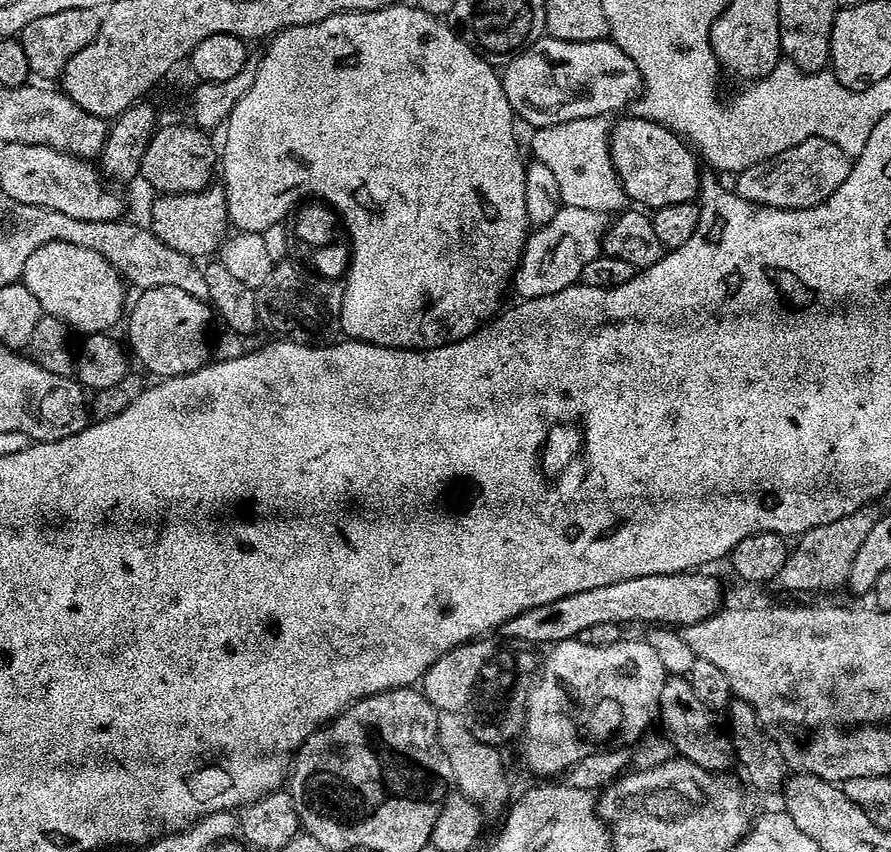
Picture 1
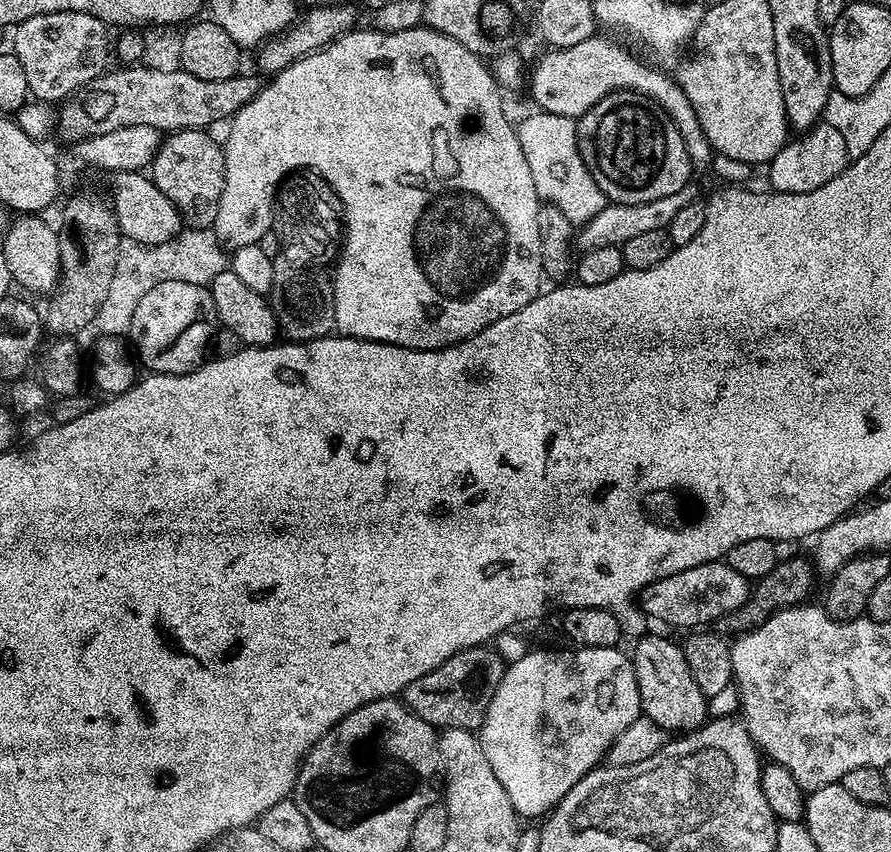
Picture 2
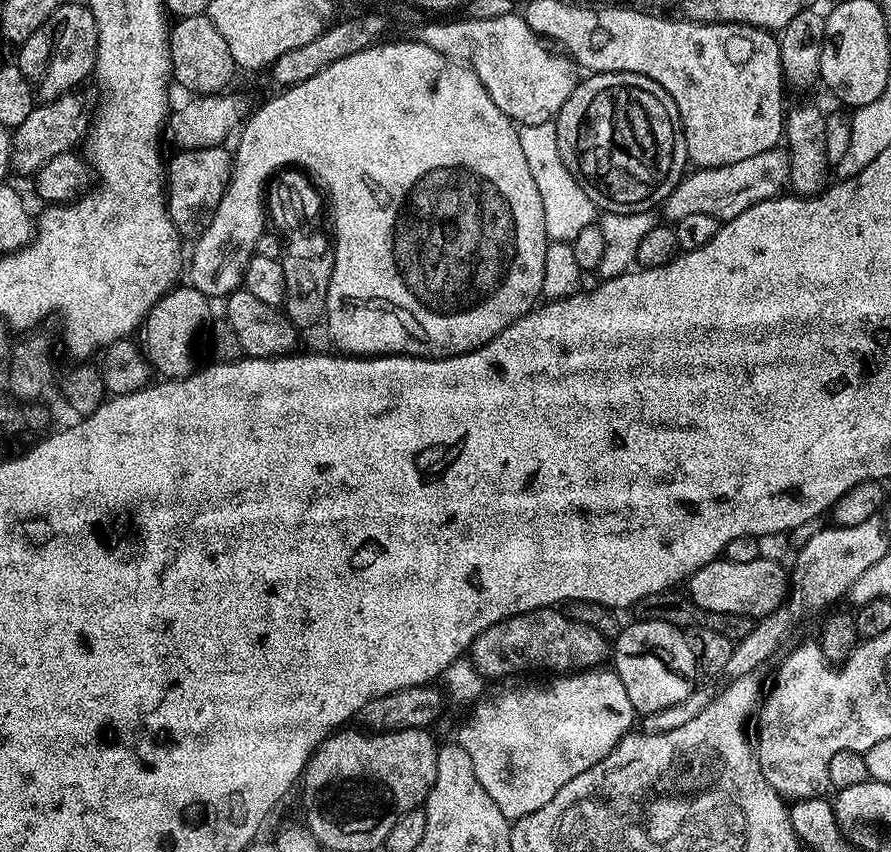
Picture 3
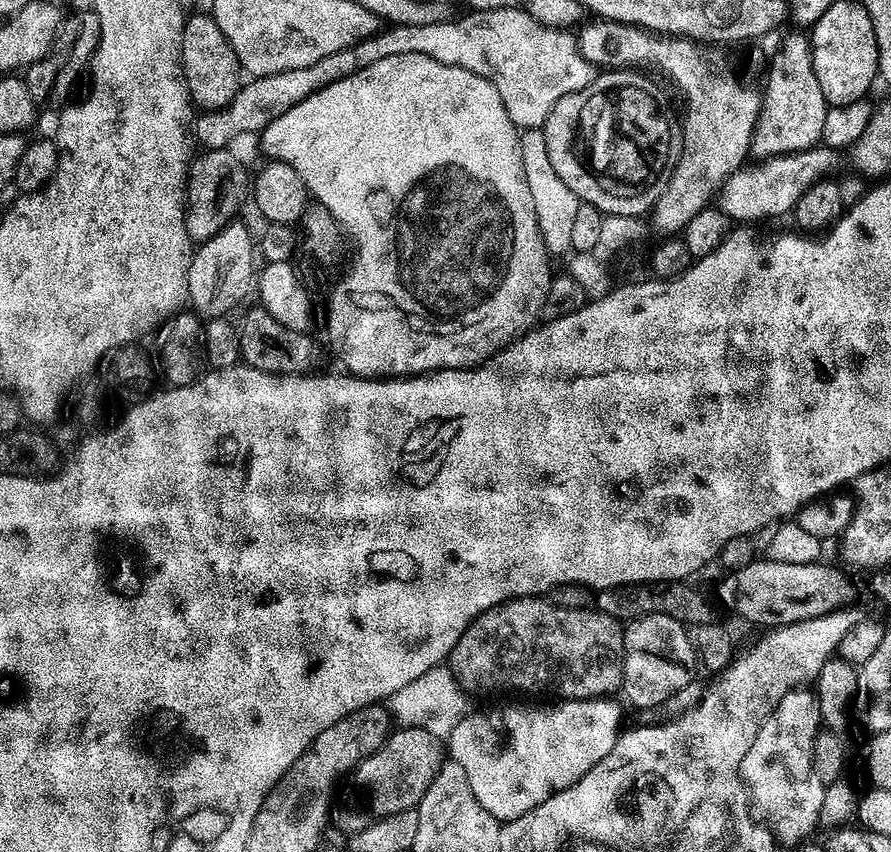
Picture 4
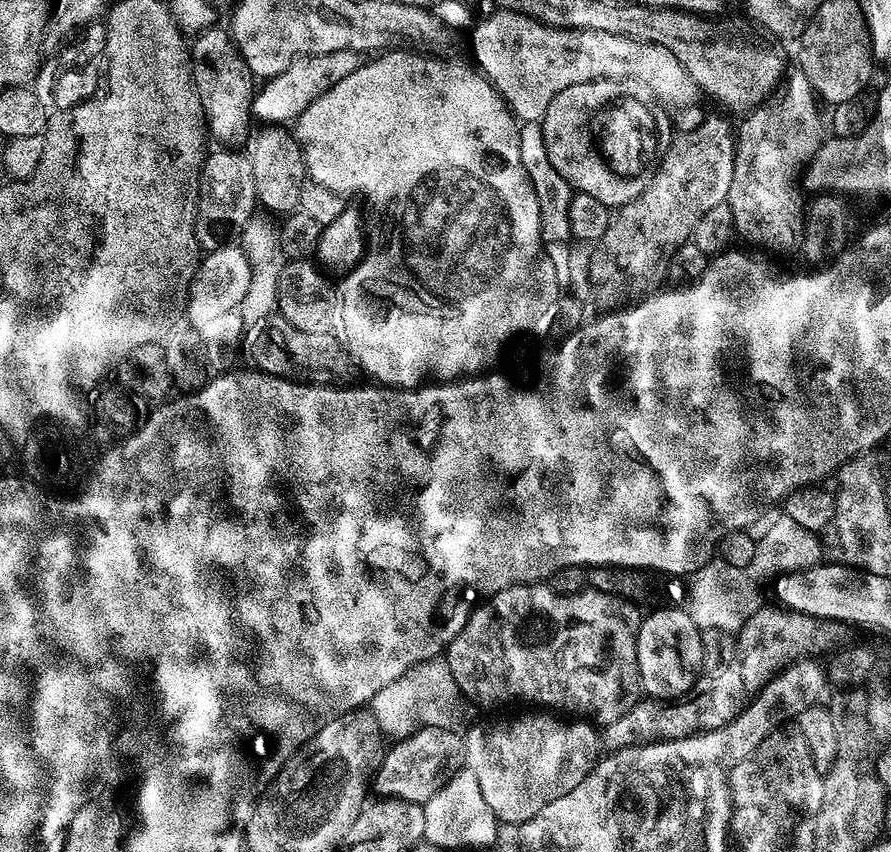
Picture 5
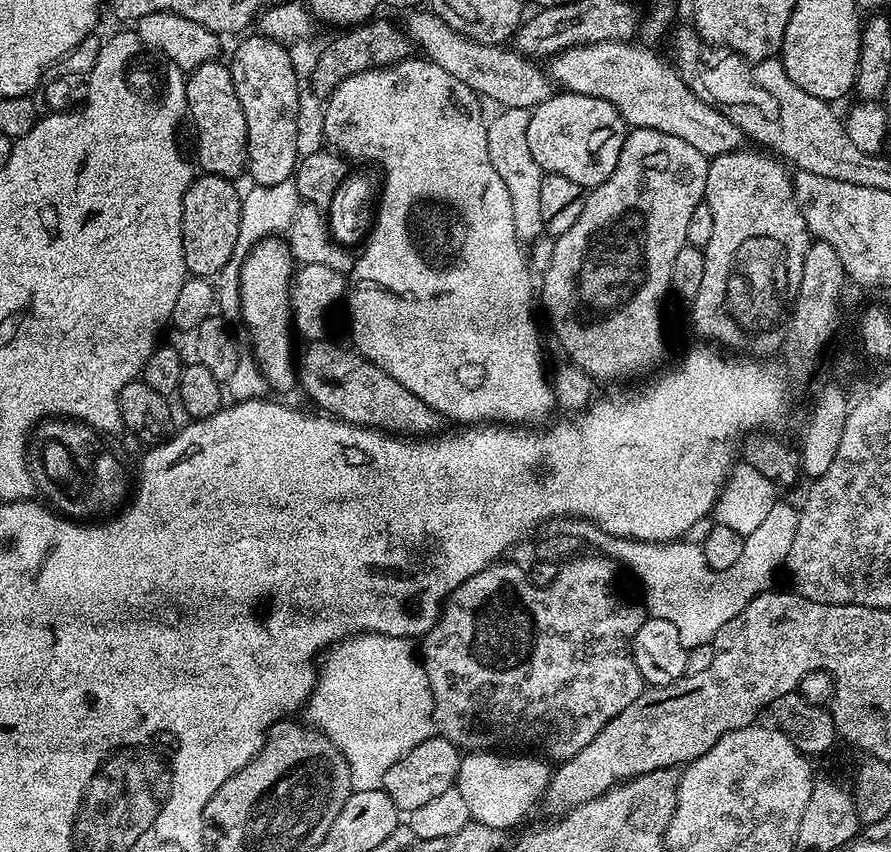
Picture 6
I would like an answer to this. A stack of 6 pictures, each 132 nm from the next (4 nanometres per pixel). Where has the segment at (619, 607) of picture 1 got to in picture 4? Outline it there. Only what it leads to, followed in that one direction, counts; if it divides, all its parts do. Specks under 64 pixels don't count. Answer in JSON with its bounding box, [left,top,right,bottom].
[720,558,849,630]

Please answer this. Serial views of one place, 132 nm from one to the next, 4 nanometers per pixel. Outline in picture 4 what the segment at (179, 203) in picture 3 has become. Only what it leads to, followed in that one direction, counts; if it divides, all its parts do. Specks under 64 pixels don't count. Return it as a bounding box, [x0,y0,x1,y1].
[184,148,250,242]

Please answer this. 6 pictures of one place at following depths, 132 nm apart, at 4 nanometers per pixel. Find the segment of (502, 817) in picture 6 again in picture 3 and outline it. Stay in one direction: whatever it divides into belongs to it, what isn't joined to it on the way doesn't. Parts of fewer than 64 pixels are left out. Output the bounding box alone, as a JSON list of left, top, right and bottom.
[458,666,634,822]

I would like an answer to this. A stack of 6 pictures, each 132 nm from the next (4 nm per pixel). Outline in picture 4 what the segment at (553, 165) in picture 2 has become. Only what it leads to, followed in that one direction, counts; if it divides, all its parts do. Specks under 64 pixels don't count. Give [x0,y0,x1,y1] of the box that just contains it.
[520,128,582,257]

